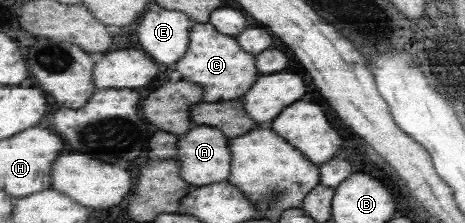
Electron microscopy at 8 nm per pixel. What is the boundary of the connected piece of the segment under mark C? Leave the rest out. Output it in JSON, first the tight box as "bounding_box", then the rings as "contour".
{"bounding_box":[173,21,260,101],"contour":[[[208,21],[196,24],[196,28],[192,27],[190,40],[192,48],[188,50],[188,56],[184,55],[184,60],[180,60],[180,64],[176,64],[173,68],[182,74],[184,80],[192,80],[204,88],[204,101],[236,100],[242,98],[254,86],[256,78],[260,76],[254,54],[238,48],[238,42],[234,38],[220,34]]]}

